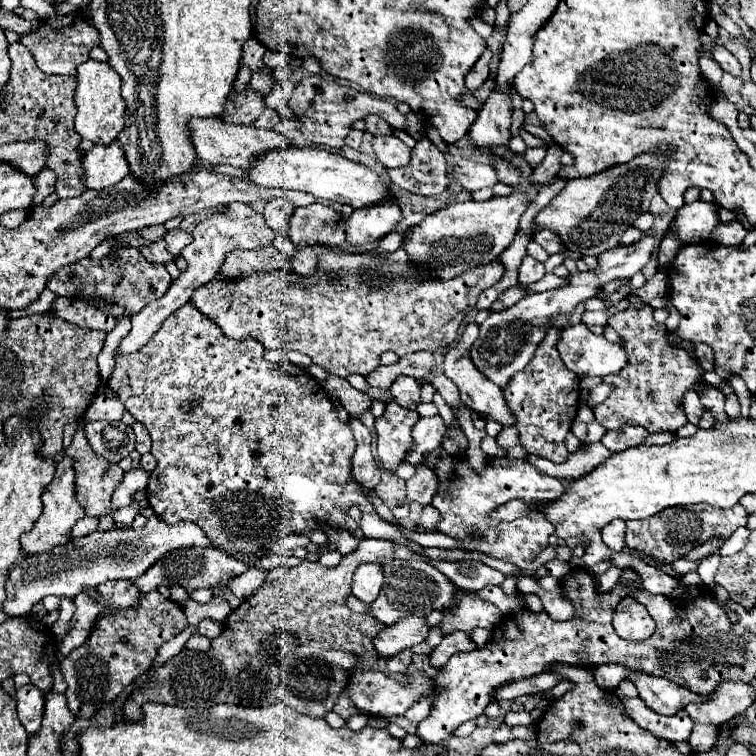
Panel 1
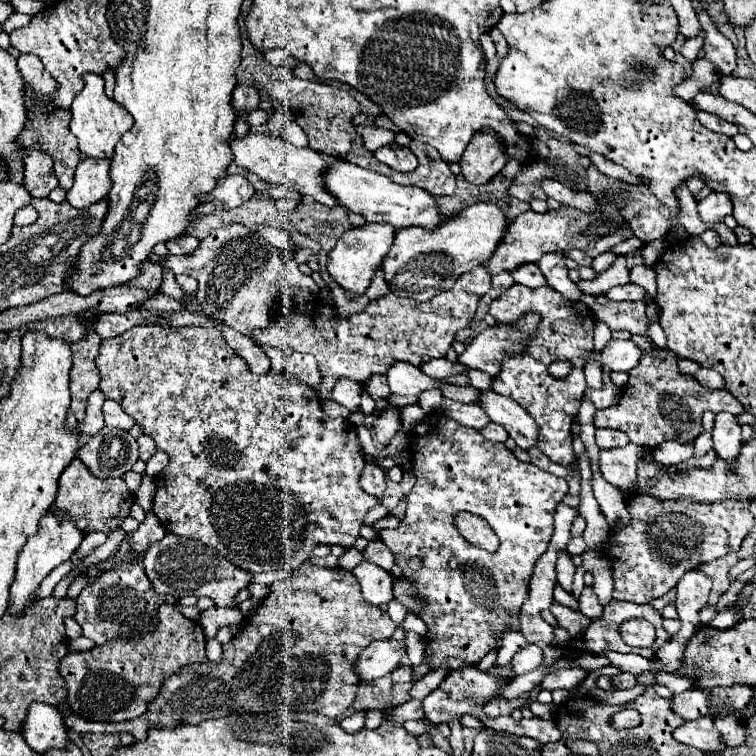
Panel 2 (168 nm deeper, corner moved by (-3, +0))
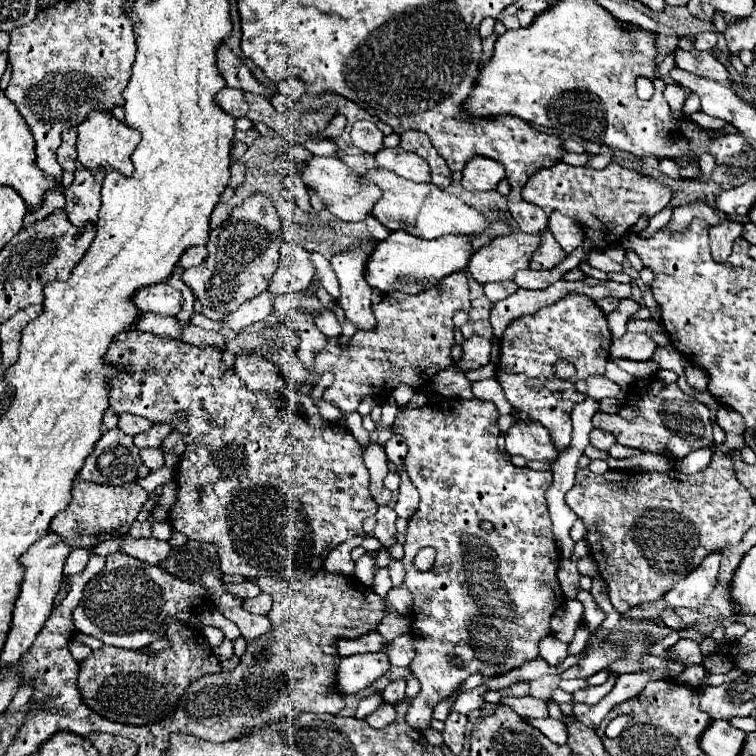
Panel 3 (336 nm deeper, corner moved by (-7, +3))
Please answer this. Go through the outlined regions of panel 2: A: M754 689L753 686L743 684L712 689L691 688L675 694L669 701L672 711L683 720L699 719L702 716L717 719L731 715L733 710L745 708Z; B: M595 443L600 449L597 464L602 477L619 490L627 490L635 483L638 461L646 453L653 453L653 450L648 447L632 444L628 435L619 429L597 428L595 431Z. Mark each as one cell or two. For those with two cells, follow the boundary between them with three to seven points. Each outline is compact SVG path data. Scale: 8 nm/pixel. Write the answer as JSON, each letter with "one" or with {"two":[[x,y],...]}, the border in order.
{"A":"one","B":{"two":[[631,442],[621,447],[600,450]]}}

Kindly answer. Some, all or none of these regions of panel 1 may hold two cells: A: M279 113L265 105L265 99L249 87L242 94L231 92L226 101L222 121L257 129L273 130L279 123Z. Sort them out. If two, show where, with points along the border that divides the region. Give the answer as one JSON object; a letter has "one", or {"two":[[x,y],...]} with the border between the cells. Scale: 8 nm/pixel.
{"A":"one"}

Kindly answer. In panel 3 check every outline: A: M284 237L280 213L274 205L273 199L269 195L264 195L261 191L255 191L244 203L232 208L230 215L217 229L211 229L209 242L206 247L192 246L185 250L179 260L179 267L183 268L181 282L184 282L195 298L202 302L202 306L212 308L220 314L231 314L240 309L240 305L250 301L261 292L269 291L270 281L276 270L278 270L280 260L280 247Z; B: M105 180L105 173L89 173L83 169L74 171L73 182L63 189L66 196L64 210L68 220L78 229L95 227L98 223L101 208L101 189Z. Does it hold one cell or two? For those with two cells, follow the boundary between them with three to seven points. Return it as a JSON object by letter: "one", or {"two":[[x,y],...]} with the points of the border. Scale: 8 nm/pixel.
{"A":{"two":[[206,247],[207,255],[203,262],[183,271]]},"B":"one"}

